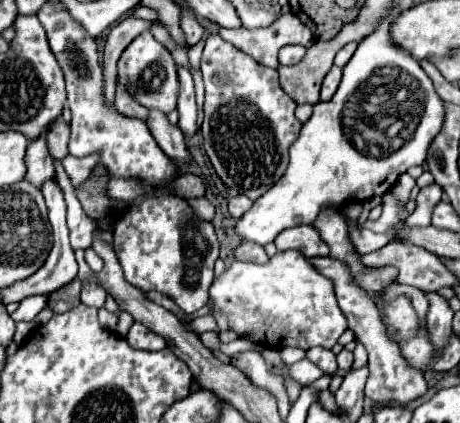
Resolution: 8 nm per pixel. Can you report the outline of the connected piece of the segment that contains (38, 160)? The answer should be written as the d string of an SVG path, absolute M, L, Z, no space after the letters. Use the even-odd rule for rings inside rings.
M45 134L37 138L37 142L29 142L29 148L25 154L25 166L27 166L25 180L33 184L37 190L41 190L47 180L57 180L53 158L49 156L45 146Z

